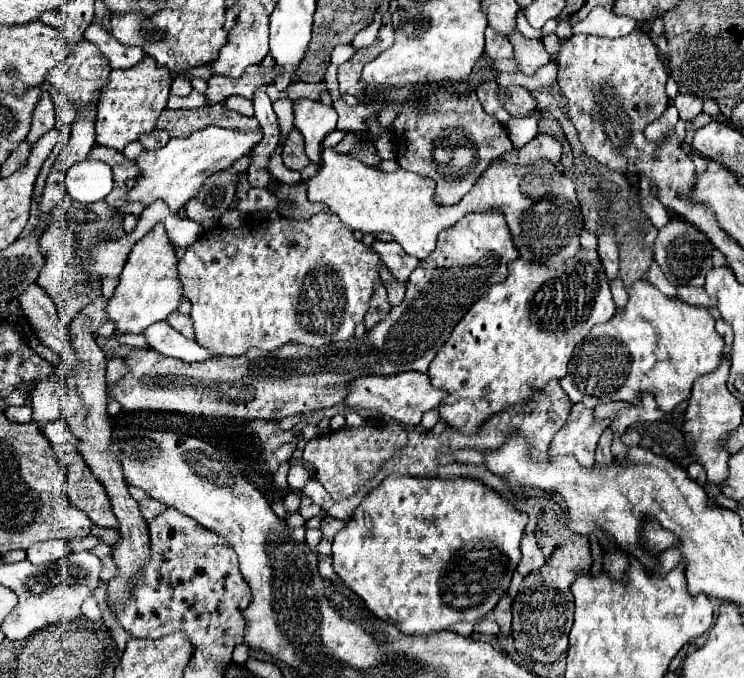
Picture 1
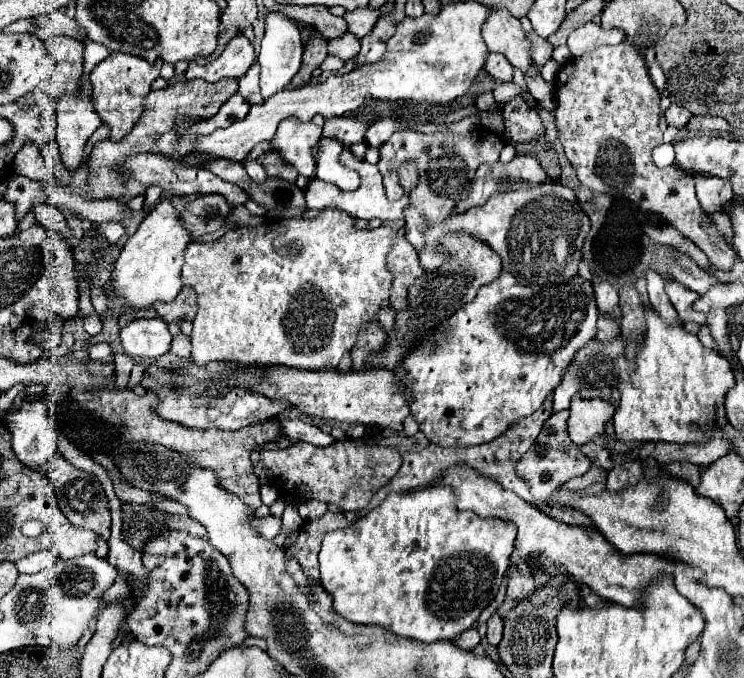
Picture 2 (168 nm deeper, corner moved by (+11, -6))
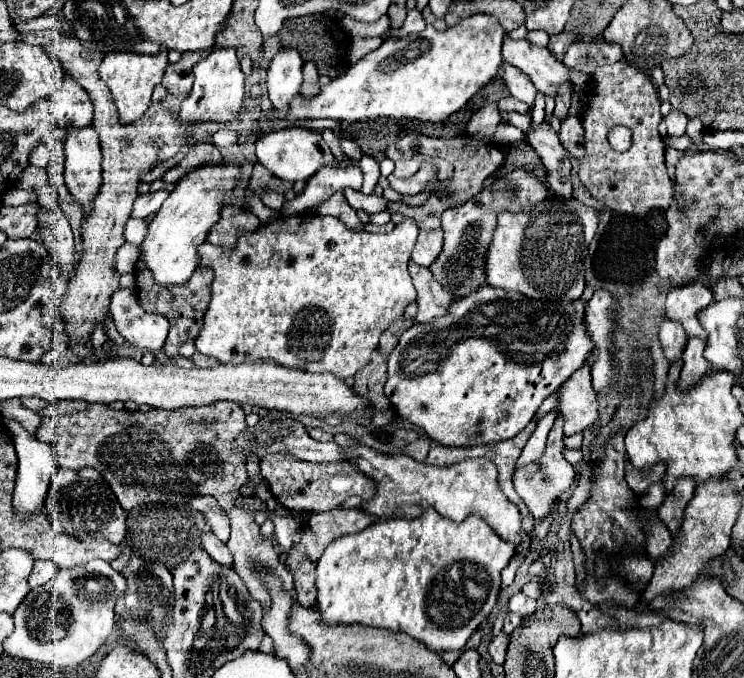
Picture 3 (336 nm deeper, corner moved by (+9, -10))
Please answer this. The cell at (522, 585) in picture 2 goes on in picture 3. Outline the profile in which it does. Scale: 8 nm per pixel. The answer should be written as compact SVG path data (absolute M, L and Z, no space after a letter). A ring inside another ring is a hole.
M518 591L518 593L514 593L510 597L508 609L514 611L514 613L518 613L520 617L528 617L528 615L532 615L536 611L536 601L530 599L530 597L526 597L522 591Z

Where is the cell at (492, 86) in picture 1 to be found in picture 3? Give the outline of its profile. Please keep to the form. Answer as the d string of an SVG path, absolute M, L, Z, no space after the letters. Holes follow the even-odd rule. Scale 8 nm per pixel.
M488 103L488 105L484 105L482 109L478 109L472 115L472 119L468 123L468 129L474 135L490 135L498 123L500 123L498 105L496 103Z

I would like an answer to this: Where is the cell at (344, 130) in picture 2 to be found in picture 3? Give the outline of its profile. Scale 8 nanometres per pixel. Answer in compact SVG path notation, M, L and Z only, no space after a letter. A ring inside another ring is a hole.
M340 139L340 147L342 147L342 151L344 151L352 161L358 161L358 159L362 157L360 147L358 147L352 139Z

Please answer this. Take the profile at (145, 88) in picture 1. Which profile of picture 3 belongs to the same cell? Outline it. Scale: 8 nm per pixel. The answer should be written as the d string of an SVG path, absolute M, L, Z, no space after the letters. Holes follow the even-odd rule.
M162 49L158 55L138 55L138 53L106 53L104 55L98 75L112 93L122 125L132 125L146 113L150 105L152 89L162 81L164 69L168 65L166 55L168 55L166 49Z

